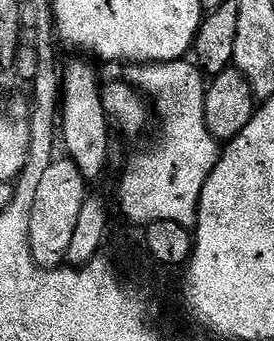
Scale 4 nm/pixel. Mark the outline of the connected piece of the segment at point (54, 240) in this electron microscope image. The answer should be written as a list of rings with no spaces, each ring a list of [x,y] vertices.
[[[57,157],[43,181],[39,190],[33,195],[30,221],[31,257],[42,269],[60,267],[67,260],[67,249],[71,245],[71,237],[75,233],[75,225],[79,222],[79,213],[87,198],[87,180],[83,173],[68,157]]]

